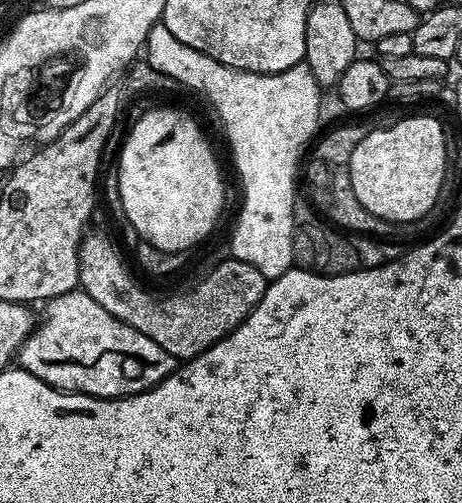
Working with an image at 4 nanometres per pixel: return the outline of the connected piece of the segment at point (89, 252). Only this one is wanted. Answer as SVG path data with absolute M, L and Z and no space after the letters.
M85 233L84 238L80 241L80 286L84 293L89 294L94 300L98 300L98 304L102 304L102 308L106 308L106 312L110 312L110 316L130 324L130 328L138 328L138 332L142 332L142 336L150 336L150 340L154 340L154 344L158 344L158 348L166 348L166 352L170 352L170 356L174 356L177 360L196 358L218 340L228 337L234 328L238 328L242 324L242 320L246 320L246 316L250 316L250 312L262 300L264 289L269 284L269 279L264 278L262 272L258 272L258 268L228 256L225 257L225 262L218 263L197 284L193 294L180 294L177 298L155 298L150 291L143 290L136 283L136 278L128 271L128 266L124 263L119 248L106 235L92 233Z

